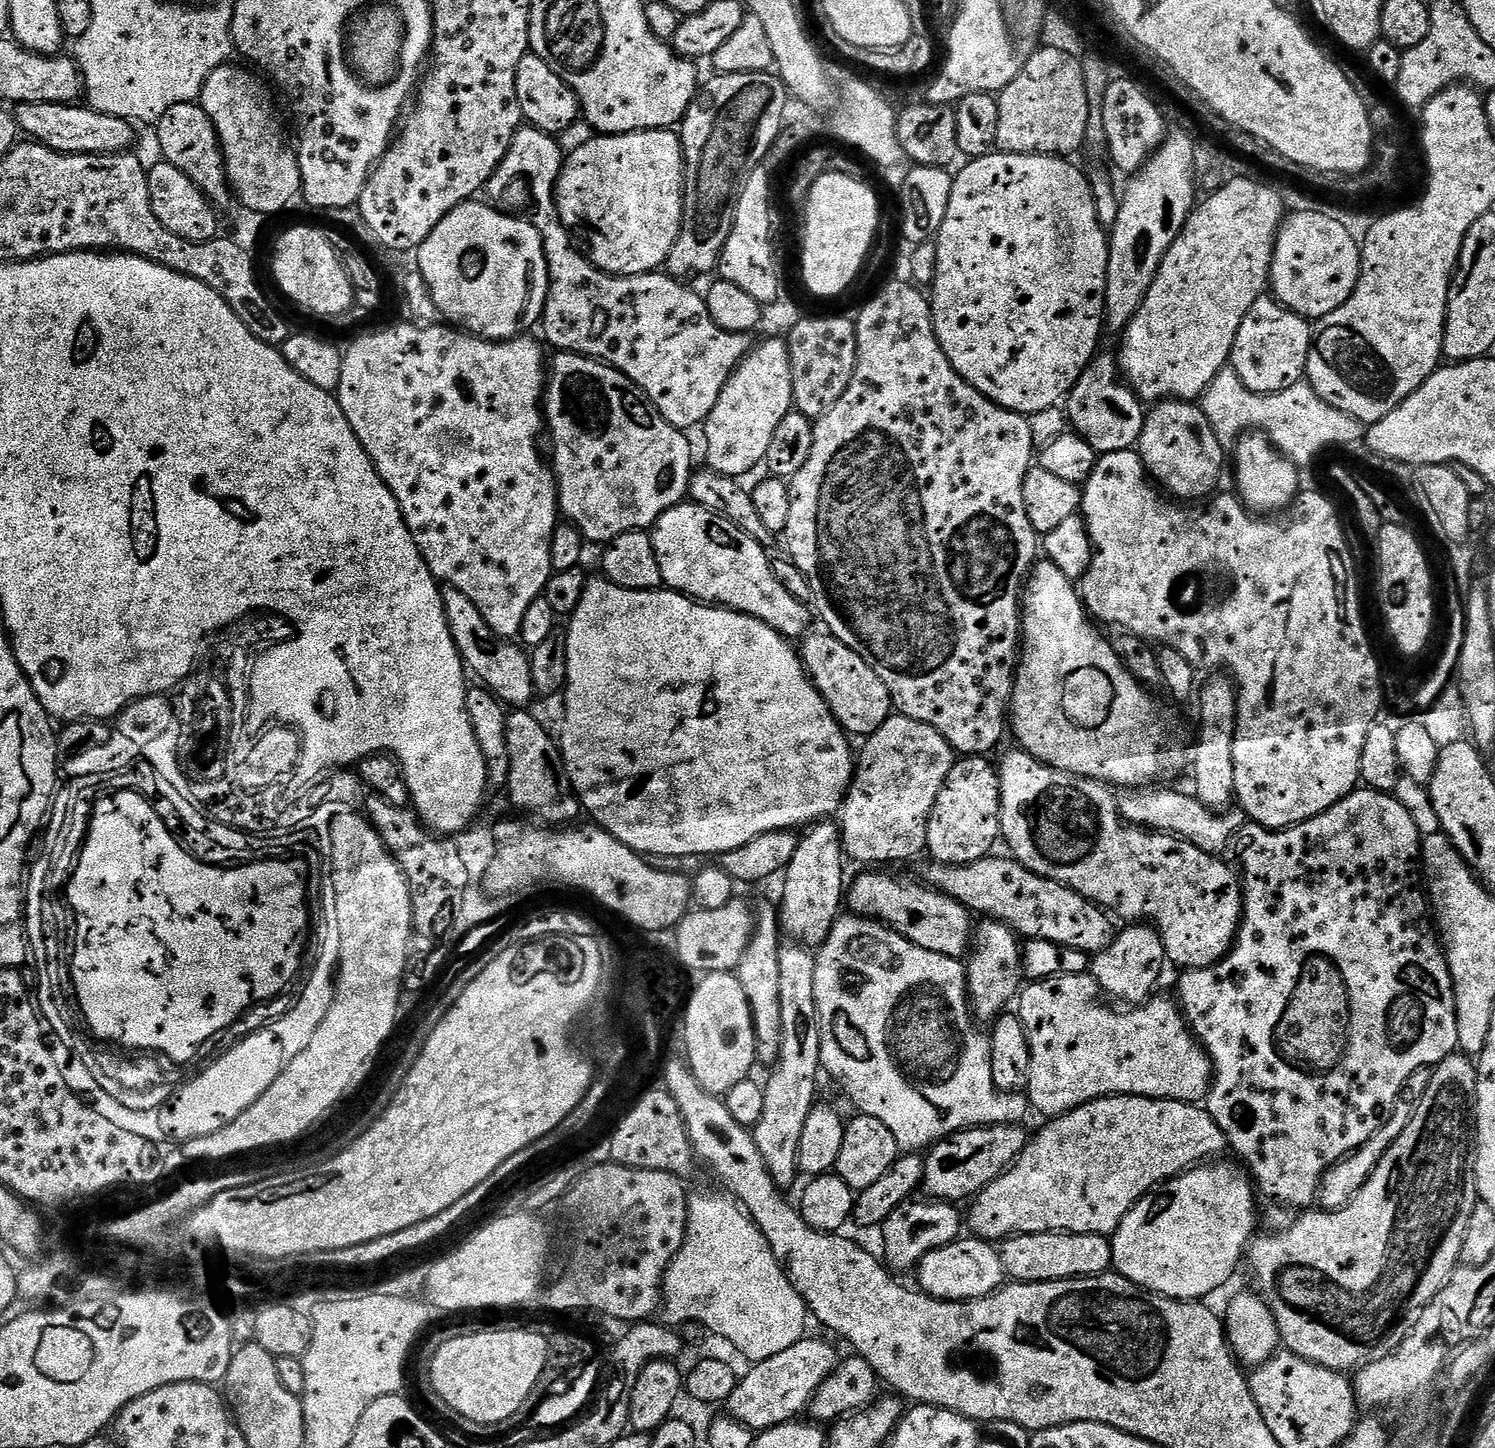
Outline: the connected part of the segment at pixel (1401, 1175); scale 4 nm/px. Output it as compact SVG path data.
M1453 1054L1431 1069L1432 1077L1426 1092L1415 1104L1412 1120L1402 1134L1399 1134L1393 1145L1378 1162L1377 1168L1370 1174L1369 1180L1358 1190L1353 1200L1342 1209L1336 1211L1308 1210L1293 1222L1289 1228L1276 1232L1273 1236L1257 1235L1251 1241L1246 1252L1246 1264L1252 1267L1252 1280L1255 1291L1266 1302L1266 1306L1276 1319L1280 1331L1280 1343L1287 1351L1303 1360L1314 1362L1318 1366L1326 1366L1335 1372L1355 1373L1370 1362L1378 1362L1386 1358L1412 1332L1420 1312L1446 1286L1452 1277L1452 1271L1461 1263L1462 1238L1466 1238L1466 1226L1470 1226L1470 1214L1478 1203L1476 1194L1476 1165L1474 1163L1474 1101L1476 1098L1477 1065L1463 1054Z

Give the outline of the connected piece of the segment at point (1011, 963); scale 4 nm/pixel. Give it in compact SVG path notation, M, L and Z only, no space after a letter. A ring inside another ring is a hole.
M984 918L979 921L981 924L975 925L970 936L970 951L966 956L966 975L968 978L968 1002L977 1021L991 1022L1009 1007L1008 1004L1017 999L1021 991L1022 983L1022 944L1017 933L1013 932L1006 924L999 920Z

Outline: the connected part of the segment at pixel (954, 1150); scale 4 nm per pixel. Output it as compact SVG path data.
M1020 1124L981 1126L964 1129L937 1141L925 1155L923 1193L931 1199L955 1204L975 1197L1020 1156L1030 1139L1023 1128Z

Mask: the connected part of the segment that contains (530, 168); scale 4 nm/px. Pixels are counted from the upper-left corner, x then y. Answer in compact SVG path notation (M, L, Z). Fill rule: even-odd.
M521 126L514 134L506 158L502 158L486 185L487 199L495 207L509 214L523 214L540 231L548 259L548 297L542 317L543 339L548 339L553 349L574 352L578 356L591 356L609 368L617 368L644 391L662 418L666 418L666 422L681 430L699 429L714 410L720 391L731 378L732 371L752 351L753 337L747 332L722 330L722 326L710 318L705 297L687 288L684 285L687 283L671 274L657 270L637 276L610 276L594 267L592 261L574 243L573 233L560 223L560 212L556 208L556 183L565 159L566 153L555 135L531 126Z

